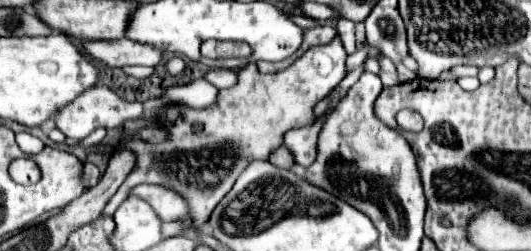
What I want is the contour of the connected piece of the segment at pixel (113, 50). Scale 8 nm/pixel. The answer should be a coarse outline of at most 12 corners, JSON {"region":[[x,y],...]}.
{"region":[[129,38],[83,42],[109,68],[157,66],[161,50]]}

